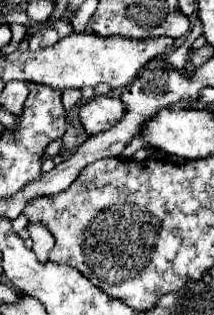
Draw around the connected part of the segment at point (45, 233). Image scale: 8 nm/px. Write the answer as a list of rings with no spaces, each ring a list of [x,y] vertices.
[[[29,221],[29,225],[27,225],[27,231],[29,231],[31,239],[33,239],[33,247],[31,247],[31,249],[35,251],[37,259],[39,259],[39,261],[47,261],[47,255],[49,255],[49,251],[51,251],[53,245],[55,245],[53,235],[49,233],[49,229],[47,229],[45,225],[31,223],[31,221]]]

